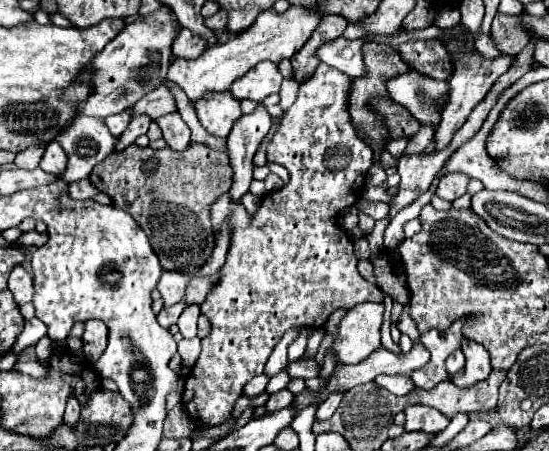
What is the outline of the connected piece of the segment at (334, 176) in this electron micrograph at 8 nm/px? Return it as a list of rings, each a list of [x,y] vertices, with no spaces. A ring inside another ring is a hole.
[[[319,64],[317,70],[315,70],[315,74],[313,74],[311,78],[307,78],[305,82],[301,82],[295,104],[283,114],[283,122],[279,124],[279,130],[277,130],[277,134],[273,136],[273,140],[271,140],[271,144],[269,144],[269,148],[267,148],[267,160],[275,160],[277,164],[285,166],[285,168],[289,170],[289,182],[287,182],[283,188],[279,188],[277,192],[269,192],[267,196],[263,196],[263,200],[261,200],[261,204],[259,204],[259,210],[257,210],[255,214],[249,214],[249,212],[245,210],[245,206],[243,206],[241,202],[231,200],[229,194],[221,194],[221,196],[211,204],[211,226],[213,226],[213,232],[217,234],[217,232],[221,230],[221,226],[227,222],[229,228],[231,228],[231,234],[229,234],[229,252],[227,252],[227,260],[225,260],[225,264],[223,264],[221,270],[219,270],[219,280],[217,280],[217,284],[211,286],[211,290],[209,290],[205,302],[201,304],[201,312],[211,320],[211,334],[209,334],[207,338],[201,340],[201,348],[203,348],[203,350],[201,350],[201,354],[199,354],[199,358],[197,358],[197,362],[195,362],[195,366],[193,366],[193,370],[191,370],[191,374],[189,374],[187,380],[185,380],[185,390],[183,390],[183,398],[181,398],[185,410],[189,412],[189,416],[191,416],[195,422],[203,422],[203,424],[209,424],[209,426],[217,426],[217,424],[223,424],[225,420],[229,420],[231,414],[233,414],[235,402],[243,396],[243,386],[245,386],[253,376],[257,376],[257,374],[263,372],[263,368],[265,368],[265,364],[267,364],[267,358],[269,358],[271,350],[273,350],[275,344],[281,340],[283,332],[289,330],[291,326],[321,328],[321,326],[325,326],[325,322],[327,322],[327,318],[331,316],[333,310],[337,310],[337,308],[341,308],[341,306],[353,308],[355,304],[367,302],[367,300],[371,300],[371,302],[383,302],[381,290],[379,290],[377,286],[369,284],[367,280],[363,280],[361,274],[357,272],[357,256],[355,256],[355,252],[353,252],[353,238],[349,238],[349,234],[337,224],[337,214],[343,212],[343,210],[347,210],[349,206],[353,206],[353,204],[357,202],[357,198],[361,196],[363,186],[365,186],[365,174],[367,174],[367,170],[371,168],[371,162],[373,162],[373,150],[371,150],[371,146],[367,146],[367,144],[357,136],[357,132],[355,132],[355,128],[353,128],[353,124],[351,124],[351,116],[349,116],[349,112],[347,112],[347,90],[349,90],[349,86],[351,86],[351,78],[349,78],[347,74],[343,74],[343,72],[339,72],[339,70],[331,70],[331,66]],[[319,130],[327,130],[327,134],[325,134],[325,136],[319,136],[319,134],[317,134]]]

